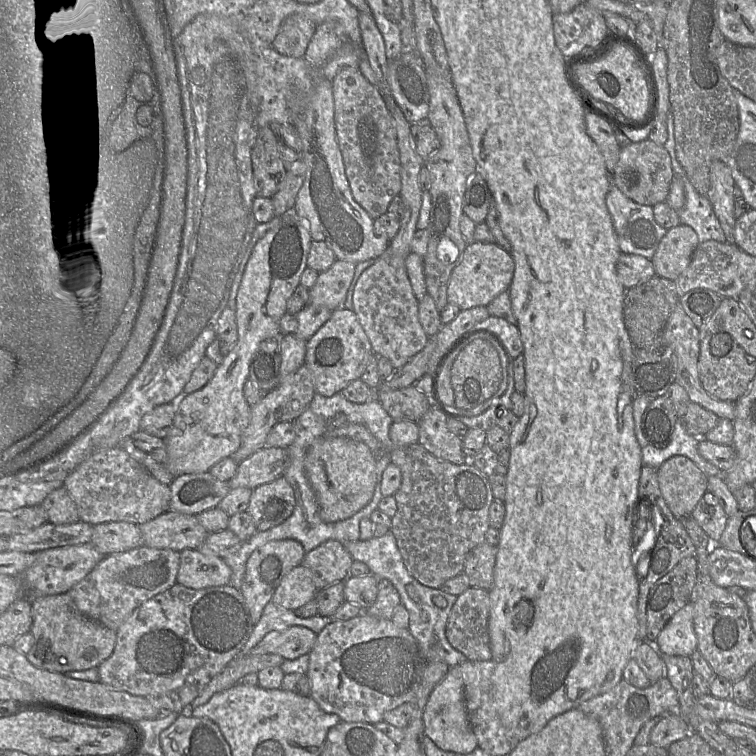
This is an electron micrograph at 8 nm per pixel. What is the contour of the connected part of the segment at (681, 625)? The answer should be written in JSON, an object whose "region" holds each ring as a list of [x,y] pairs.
{"region":[[[689,602],[681,608],[659,634],[655,648],[661,655],[688,656],[698,649],[694,629],[694,606]]]}

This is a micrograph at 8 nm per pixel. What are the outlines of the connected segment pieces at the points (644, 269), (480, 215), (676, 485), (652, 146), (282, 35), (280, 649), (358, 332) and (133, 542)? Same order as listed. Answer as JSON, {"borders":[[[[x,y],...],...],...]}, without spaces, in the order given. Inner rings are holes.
{"borders":[[[[621,253],[616,264],[617,278],[630,289],[656,275],[651,260],[635,254]]],[[[480,171],[470,174],[466,181],[463,214],[476,224],[484,223],[492,203],[492,194]]],[[[674,455],[657,469],[663,499],[677,518],[691,515],[707,491],[707,478],[688,457]]],[[[648,138],[621,147],[619,159],[613,171],[616,186],[627,198],[640,205],[651,207],[666,201],[673,175],[669,152]]],[[[302,14],[288,16],[280,26],[273,41],[274,49],[285,56],[304,56],[317,25]]],[[[293,626],[285,630],[274,630],[250,651],[250,655],[276,654],[284,660],[295,660],[309,654],[317,640],[312,630]]],[[[338,308],[332,311],[329,320],[307,341],[306,347],[305,364],[312,375],[315,391],[325,397],[340,393],[352,381],[360,379],[368,363],[376,356],[356,313],[347,308]]],[[[126,521],[94,525],[91,541],[104,557],[126,552],[143,545],[139,525]]]]}

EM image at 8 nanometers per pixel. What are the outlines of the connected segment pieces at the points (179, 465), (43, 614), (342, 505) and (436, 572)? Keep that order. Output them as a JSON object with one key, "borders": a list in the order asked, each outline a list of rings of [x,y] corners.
{"borders":[[[[291,208],[281,215],[279,225],[268,231],[254,247],[236,298],[237,342],[203,388],[183,394],[177,400],[173,425],[165,438],[165,466],[175,478],[183,474],[210,472],[220,460],[231,457],[239,449],[250,420],[251,407],[244,395],[244,385],[249,378],[251,361],[262,341],[282,335],[280,320],[287,313],[288,300],[308,267],[312,241],[308,221]]],[[[69,593],[31,600],[34,643],[26,657],[29,662],[49,672],[66,673],[98,667],[108,659],[116,645],[116,631],[82,614]]],[[[323,437],[309,447],[304,471],[316,495],[322,521],[346,520],[369,504],[376,487],[376,464],[373,452],[365,443],[346,437]]],[[[420,443],[393,448],[391,463],[398,466],[402,482],[393,495],[397,511],[392,517],[390,532],[396,538],[407,571],[422,585],[440,588],[444,582],[464,571],[467,554],[481,543],[490,527],[489,508],[494,500],[488,476],[471,462],[461,465],[440,459],[427,451]]]]}

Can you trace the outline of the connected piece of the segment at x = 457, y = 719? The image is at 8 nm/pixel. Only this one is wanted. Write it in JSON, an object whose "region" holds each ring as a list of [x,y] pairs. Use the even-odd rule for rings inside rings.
{"region":[[[459,664],[451,667],[447,675],[431,692],[424,710],[425,735],[428,736],[441,750],[455,754],[469,754],[478,747],[477,737],[468,720],[464,683]]]}

